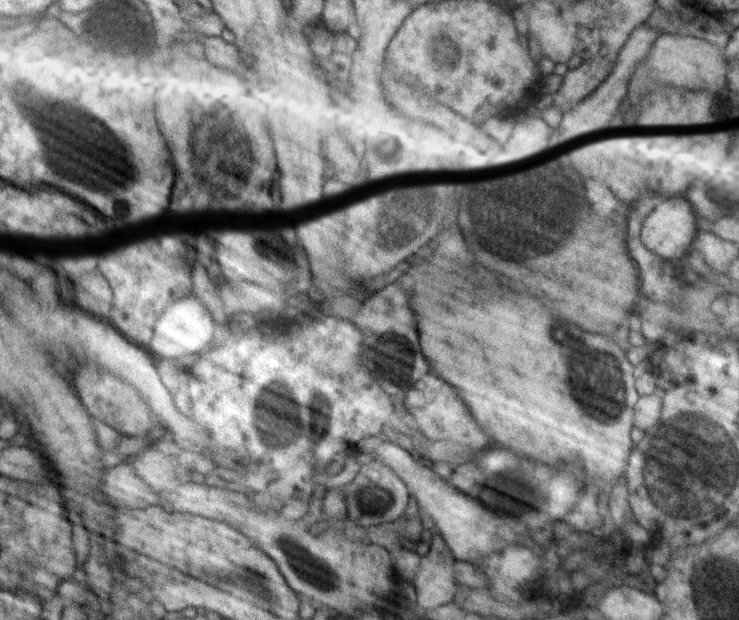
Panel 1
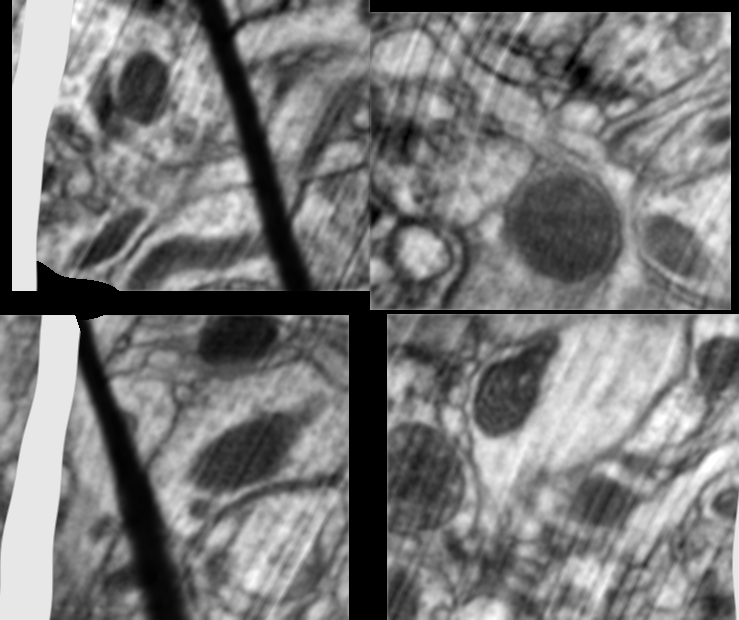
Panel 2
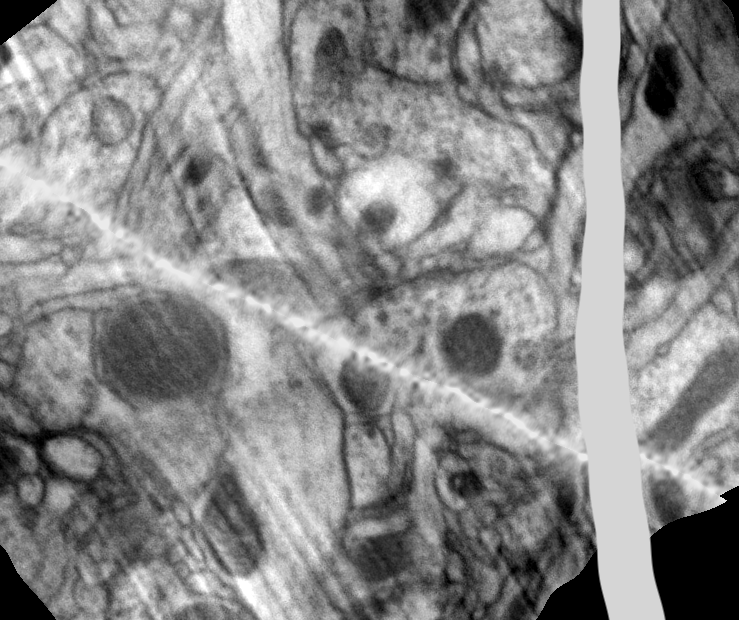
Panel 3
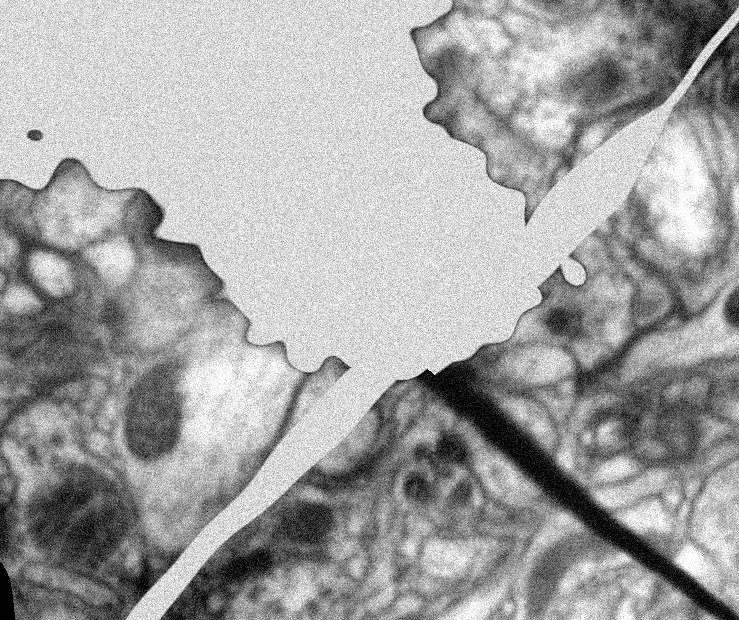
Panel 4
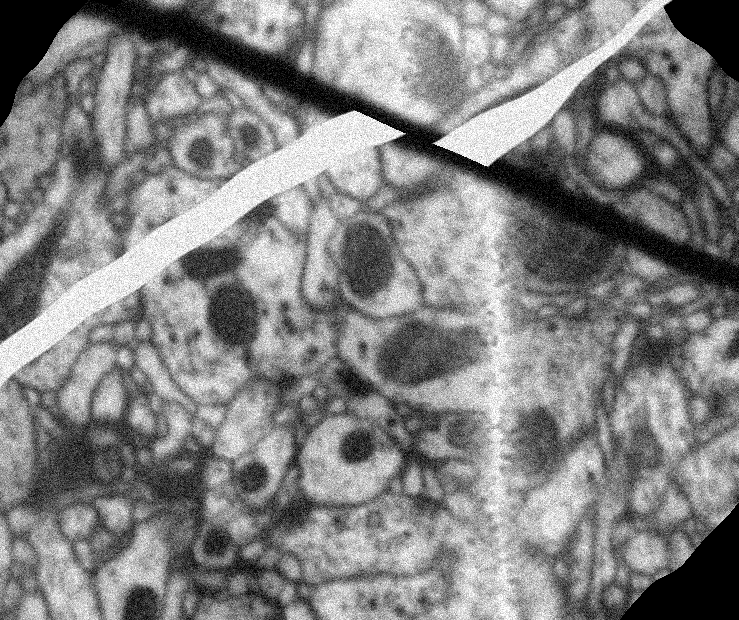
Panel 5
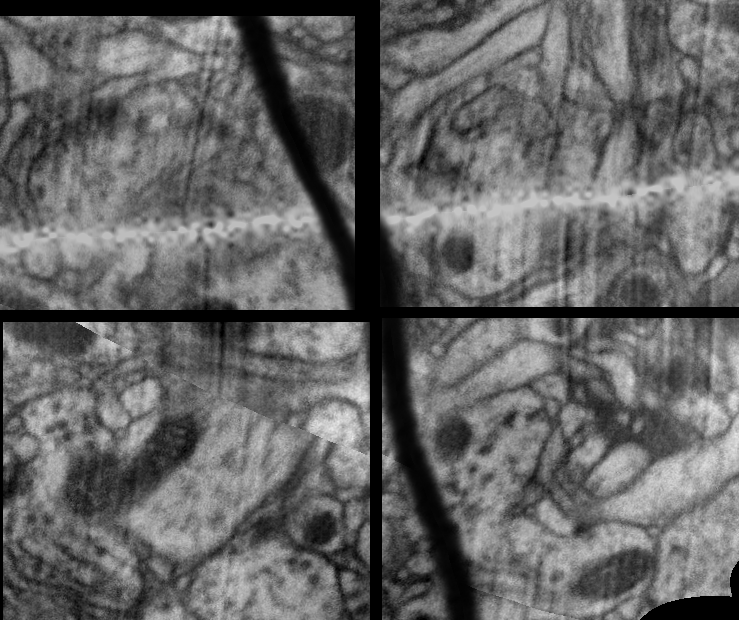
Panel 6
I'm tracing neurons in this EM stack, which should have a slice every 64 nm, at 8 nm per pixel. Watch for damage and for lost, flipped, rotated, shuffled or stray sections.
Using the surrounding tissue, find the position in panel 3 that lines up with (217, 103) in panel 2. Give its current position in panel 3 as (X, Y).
(541, 313)

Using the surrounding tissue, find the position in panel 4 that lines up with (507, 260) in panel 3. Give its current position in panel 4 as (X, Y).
(527, 390)

